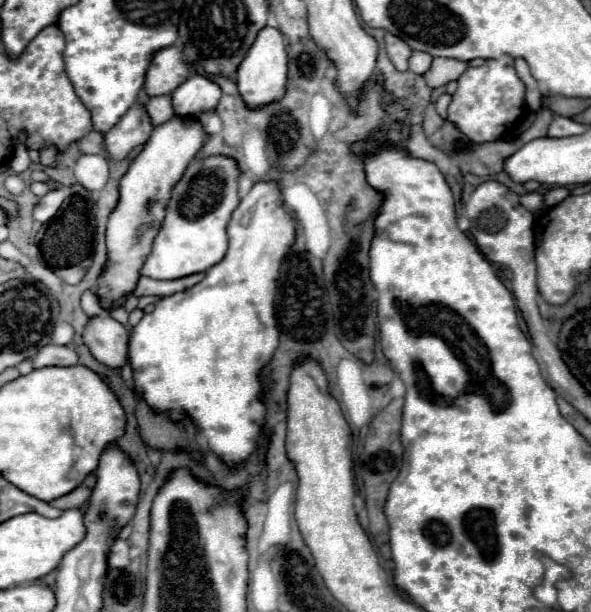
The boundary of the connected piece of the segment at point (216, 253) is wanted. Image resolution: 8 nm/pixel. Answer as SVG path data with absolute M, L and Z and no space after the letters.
M210 155L204 159L194 159L172 189L166 217L158 235L154 237L150 255L146 257L140 275L152 279L180 279L208 271L212 265L216 265L228 249L226 223L240 203L238 179L240 167L232 157Z

